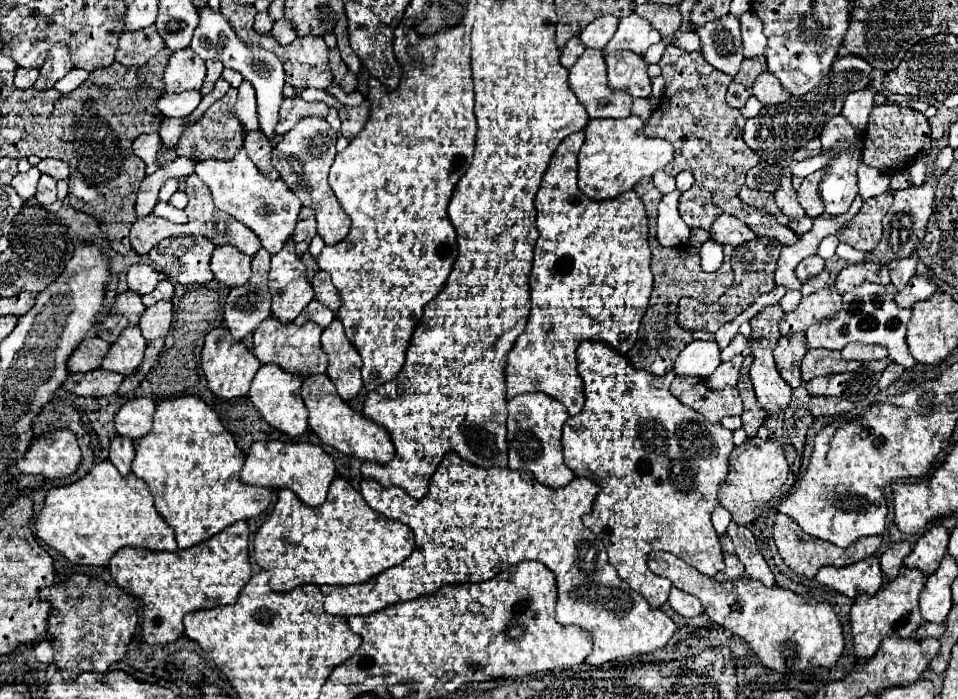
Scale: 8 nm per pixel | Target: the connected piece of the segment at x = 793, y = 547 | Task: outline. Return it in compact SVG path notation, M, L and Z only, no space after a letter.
M777 513L775 515L775 525L773 525L773 539L775 539L775 545L779 549L779 555L783 557L783 561L799 575L805 575L805 577L815 577L817 571L823 567L823 565L835 565L835 567L843 567L843 565L851 565L855 561L861 561L861 559L867 559L869 555L875 555L879 545L881 545L881 537L879 535L873 535L873 537L867 537L867 539L859 539L859 543L853 543L851 547L847 549L841 549L837 545L831 545L827 541L819 541L811 535L805 535L801 531L801 527L797 523L793 523L791 517L783 515L783 513Z

